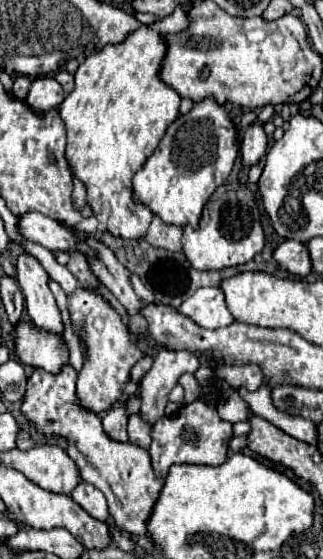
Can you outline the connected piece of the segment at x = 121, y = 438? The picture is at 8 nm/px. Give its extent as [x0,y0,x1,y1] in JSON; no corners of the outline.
[102,395,141,442]

